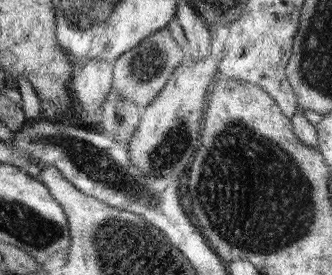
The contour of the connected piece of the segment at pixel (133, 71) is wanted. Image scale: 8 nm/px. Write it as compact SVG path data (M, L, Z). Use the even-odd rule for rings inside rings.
M166 28L143 38L135 48L121 54L113 60L114 77L112 89L117 91L123 98L137 104L144 109L149 106L159 91L167 84L171 73L188 58L187 50L180 46L172 37L171 32Z

